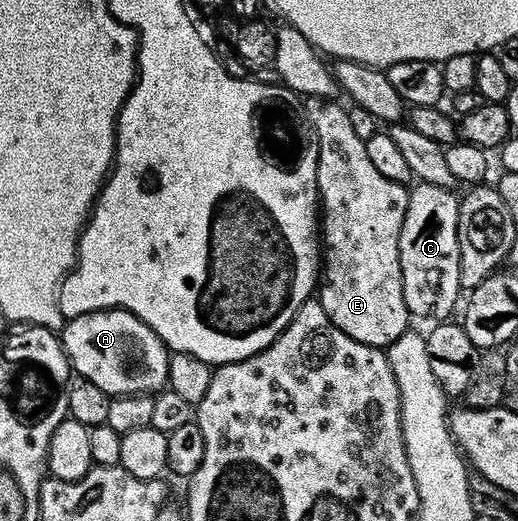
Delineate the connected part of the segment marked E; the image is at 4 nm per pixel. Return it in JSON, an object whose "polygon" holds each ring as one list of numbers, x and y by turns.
{"polygon":[[310,98,304,102,305,114,318,138,317,188,319,190,318,206,322,211,322,277,318,282,318,297,326,316,335,326,342,328,342,332,346,332,346,336,350,336,362,344,387,348,394,340,398,340,398,336,407,334,410,330,410,315,402,292,402,268,400,267,400,233,402,232,402,220,406,216,408,207,409,187,403,182,386,180,386,176,382,176,382,172,378,172,378,168,374,168,370,155,366,153,365,139,362,134,360,138,351,116,338,103,339,101,327,98]]}

